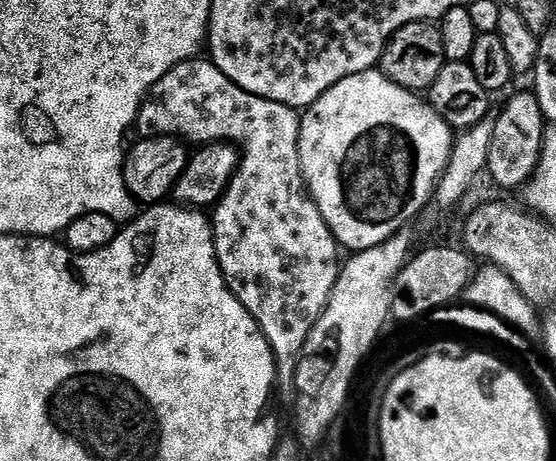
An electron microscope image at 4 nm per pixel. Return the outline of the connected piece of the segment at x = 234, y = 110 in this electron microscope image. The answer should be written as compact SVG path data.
M201 61L179 63L149 89L148 101L157 107L139 111L135 130L141 133L138 135L142 139L178 136L196 144L220 142L226 136L233 136L229 134L237 133L245 138L239 168L211 214L213 243L226 284L249 309L249 315L256 318L265 338L273 345L273 353L281 360L296 359L333 298L333 289L343 269L343 250L337 235L307 189L305 167L301 165L302 115L282 102L256 98L222 76L212 61Z

